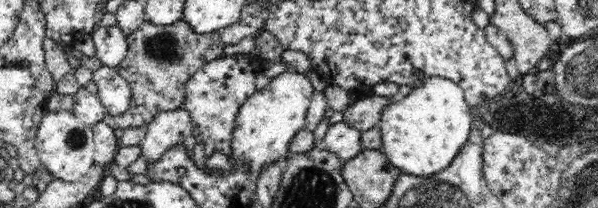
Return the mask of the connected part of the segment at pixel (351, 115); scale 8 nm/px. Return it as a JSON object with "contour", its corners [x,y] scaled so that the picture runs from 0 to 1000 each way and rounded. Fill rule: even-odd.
{"contour":[[[614,447],[609,471],[594,486],[574,529],[574,587],[590,601],[594,620],[605,635],[632,615],[637,534],[644,505],[651,505],[654,481],[657,476]]]}

